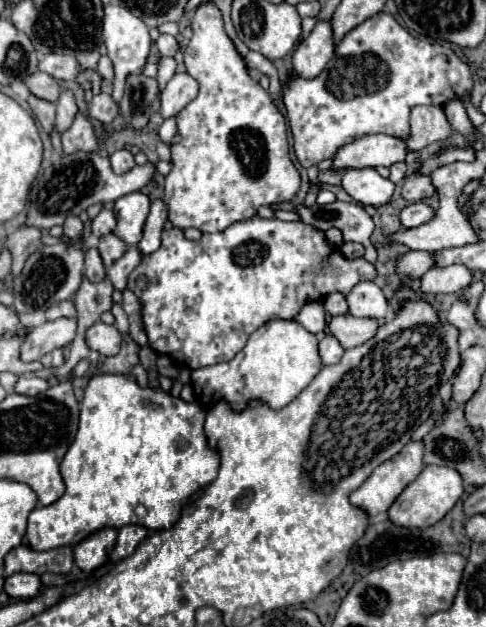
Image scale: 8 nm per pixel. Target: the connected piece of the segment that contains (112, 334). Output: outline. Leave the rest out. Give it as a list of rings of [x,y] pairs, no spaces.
[[[97,322],[95,326],[91,326],[85,334],[85,342],[91,350],[97,350],[99,354],[105,356],[115,356],[119,352],[119,344],[121,344],[121,334],[115,326],[107,326],[103,322]]]

